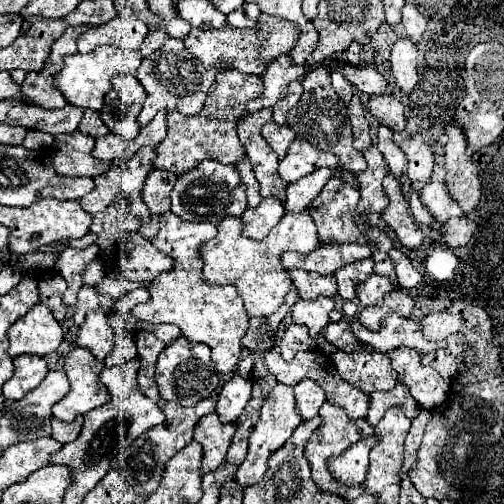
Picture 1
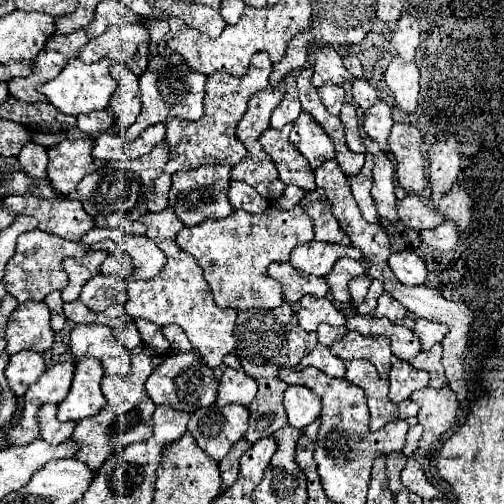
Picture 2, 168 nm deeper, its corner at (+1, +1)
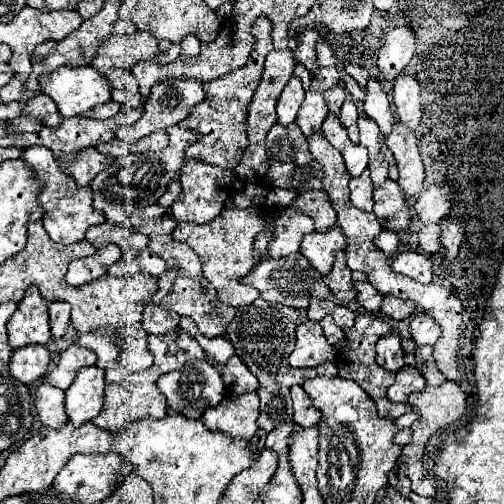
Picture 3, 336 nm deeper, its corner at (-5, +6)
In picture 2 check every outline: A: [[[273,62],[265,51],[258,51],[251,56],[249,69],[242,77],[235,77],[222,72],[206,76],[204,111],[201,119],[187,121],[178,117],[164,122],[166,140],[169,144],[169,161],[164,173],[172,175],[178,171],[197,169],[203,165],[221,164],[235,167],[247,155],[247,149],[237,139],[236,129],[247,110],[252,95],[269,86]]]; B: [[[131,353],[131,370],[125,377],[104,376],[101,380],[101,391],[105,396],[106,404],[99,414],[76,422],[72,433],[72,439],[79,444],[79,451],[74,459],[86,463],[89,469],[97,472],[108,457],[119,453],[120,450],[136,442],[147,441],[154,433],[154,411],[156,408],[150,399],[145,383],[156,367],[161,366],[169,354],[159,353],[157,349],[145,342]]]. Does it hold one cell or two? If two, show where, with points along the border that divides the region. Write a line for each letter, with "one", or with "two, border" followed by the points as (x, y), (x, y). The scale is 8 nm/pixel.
A: one
B: one

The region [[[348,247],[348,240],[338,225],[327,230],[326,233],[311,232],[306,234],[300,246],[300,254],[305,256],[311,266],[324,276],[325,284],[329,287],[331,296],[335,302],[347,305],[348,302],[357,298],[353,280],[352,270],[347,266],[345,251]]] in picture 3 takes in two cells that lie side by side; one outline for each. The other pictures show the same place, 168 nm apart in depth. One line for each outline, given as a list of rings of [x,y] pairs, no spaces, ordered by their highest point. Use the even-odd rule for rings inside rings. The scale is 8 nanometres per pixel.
[[[338,225],[327,230],[326,233],[311,232],[306,234],[300,246],[300,254],[305,256],[311,266],[326,276],[333,269],[335,252],[346,251],[348,240]]]
[[[345,251],[335,252],[333,269],[324,276],[324,281],[329,287],[333,300],[339,304],[347,305],[357,298],[351,273],[352,270],[347,266]]]

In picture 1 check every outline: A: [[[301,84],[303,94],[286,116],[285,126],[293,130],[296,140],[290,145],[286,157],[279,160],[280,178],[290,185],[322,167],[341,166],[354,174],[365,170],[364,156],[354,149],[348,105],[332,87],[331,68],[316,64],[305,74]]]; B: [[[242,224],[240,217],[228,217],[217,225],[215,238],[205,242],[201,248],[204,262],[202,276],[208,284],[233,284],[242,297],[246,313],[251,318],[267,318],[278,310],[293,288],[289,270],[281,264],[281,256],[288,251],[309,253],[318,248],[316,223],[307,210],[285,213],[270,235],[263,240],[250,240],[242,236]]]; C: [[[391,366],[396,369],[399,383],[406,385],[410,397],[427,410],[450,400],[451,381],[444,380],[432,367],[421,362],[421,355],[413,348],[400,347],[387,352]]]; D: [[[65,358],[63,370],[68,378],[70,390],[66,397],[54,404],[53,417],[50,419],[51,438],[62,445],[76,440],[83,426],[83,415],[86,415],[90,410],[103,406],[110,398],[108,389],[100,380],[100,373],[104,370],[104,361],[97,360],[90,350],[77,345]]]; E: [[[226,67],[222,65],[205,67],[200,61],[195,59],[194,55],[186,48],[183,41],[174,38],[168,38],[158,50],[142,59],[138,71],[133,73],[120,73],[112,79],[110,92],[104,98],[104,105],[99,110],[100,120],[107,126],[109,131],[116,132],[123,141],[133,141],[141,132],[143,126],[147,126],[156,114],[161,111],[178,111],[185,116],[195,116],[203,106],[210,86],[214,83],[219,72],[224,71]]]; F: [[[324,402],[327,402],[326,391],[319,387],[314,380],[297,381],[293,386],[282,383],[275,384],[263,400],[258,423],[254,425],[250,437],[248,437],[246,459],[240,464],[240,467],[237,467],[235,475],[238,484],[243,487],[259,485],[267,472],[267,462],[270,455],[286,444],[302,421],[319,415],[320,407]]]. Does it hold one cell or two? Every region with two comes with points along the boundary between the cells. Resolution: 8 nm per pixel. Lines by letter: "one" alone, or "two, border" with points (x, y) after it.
A: two, border (296, 139), (302, 139), (319, 149), (330, 151), (337, 157), (340, 165)
B: one
C: one
D: two, border (82, 415), (77, 415), (71, 421), (61, 421), (53, 418)
E: two, border (135, 74), (146, 95), (141, 111), (137, 116), (137, 120), (142, 126)
F: two, border (293, 386), (297, 413), (303, 420)

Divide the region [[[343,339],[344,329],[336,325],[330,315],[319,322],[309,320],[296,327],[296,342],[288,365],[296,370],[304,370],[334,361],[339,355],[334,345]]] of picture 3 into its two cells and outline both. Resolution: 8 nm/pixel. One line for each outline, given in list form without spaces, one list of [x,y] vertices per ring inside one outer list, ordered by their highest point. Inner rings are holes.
[[[330,315],[319,321],[319,324],[322,326],[326,342],[329,342],[329,344],[337,345],[337,342],[345,339],[344,329],[336,325],[335,320]]]
[[[309,320],[296,327],[296,342],[288,365],[296,370],[312,369],[324,362],[334,361],[338,355],[334,345],[326,342],[319,322]]]

